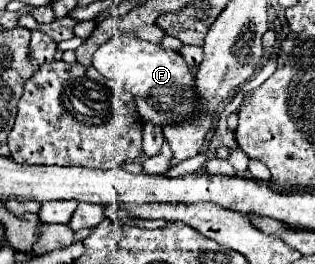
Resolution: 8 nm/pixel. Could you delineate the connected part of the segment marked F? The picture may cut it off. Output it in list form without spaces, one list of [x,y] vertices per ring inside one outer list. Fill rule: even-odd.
[[[134,34],[112,38],[108,44],[100,46],[94,52],[92,66],[106,78],[120,78],[124,82],[124,90],[134,94],[138,114],[148,122],[156,122],[158,126],[188,120],[192,116],[192,110],[198,106],[194,92],[194,74],[188,68],[186,60],[178,52],[164,50],[160,44],[144,42]]]

